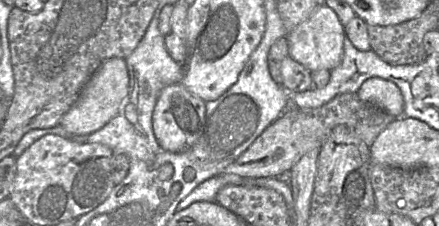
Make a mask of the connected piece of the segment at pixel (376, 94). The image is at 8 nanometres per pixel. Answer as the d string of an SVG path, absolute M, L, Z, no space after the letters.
M380 77L369 78L361 85L357 96L362 101L381 108L394 118L403 116L404 99L402 93L389 80Z

